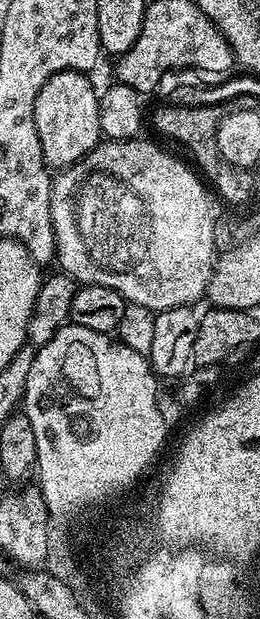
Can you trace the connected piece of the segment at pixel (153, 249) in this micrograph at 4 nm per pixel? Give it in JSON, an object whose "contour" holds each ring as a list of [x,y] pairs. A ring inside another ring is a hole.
{"contour":[[[136,138],[134,140],[109,140],[104,139],[99,143],[85,158],[81,158],[75,164],[70,164],[68,168],[62,169],[52,179],[51,182],[51,197],[49,198],[49,210],[51,211],[51,221],[53,222],[53,234],[55,235],[55,255],[57,257],[57,264],[60,264],[62,271],[66,275],[70,276],[72,280],[78,282],[80,285],[85,284],[96,284],[97,286],[109,286],[109,290],[117,290],[122,294],[124,300],[136,304],[137,306],[145,306],[150,312],[156,314],[169,310],[170,308],[185,308],[188,306],[198,305],[198,300],[201,301],[206,297],[207,294],[207,283],[211,277],[211,270],[215,267],[215,261],[217,259],[217,251],[211,239],[211,224],[209,223],[209,214],[213,211],[212,205],[207,205],[207,192],[208,189],[205,187],[204,181],[200,179],[194,171],[190,172],[181,161],[175,156],[170,156],[163,148],[158,148],[155,144],[150,144],[149,141],[143,140],[144,138]]]}

